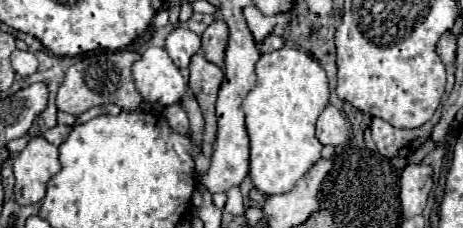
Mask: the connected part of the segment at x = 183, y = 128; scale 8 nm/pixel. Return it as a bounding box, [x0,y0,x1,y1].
[163,104,189,136]

